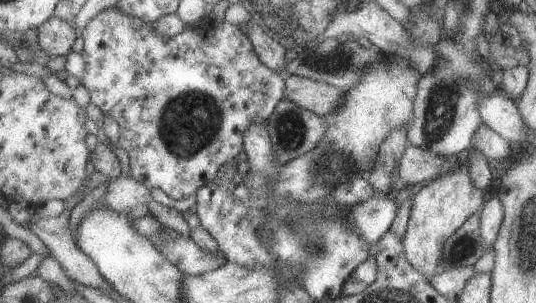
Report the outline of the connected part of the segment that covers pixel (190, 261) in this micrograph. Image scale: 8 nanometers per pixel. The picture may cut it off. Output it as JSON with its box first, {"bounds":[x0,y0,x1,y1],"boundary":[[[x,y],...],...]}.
{"bounds":[134,212,231,275],"boundary":[[[150,212],[135,219],[134,225],[139,234],[151,239],[186,275],[204,275],[231,262],[222,249],[218,253],[205,250],[190,235],[175,232]]]}

